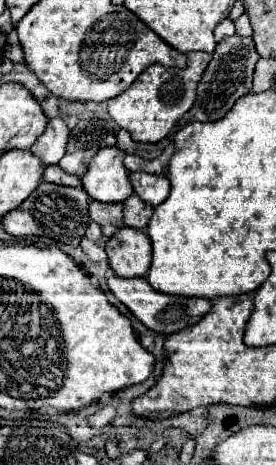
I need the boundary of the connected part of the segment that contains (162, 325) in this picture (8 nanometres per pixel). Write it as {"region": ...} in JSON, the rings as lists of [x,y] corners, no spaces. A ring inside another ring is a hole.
{"region":[[[111,276],[107,284],[109,284],[109,290],[119,298],[119,302],[123,302],[149,330],[159,334],[175,334],[185,326],[191,326],[197,320],[201,320],[203,314],[207,314],[207,310],[211,308],[211,300],[207,298],[185,298],[185,296],[157,292],[145,278]]]}

